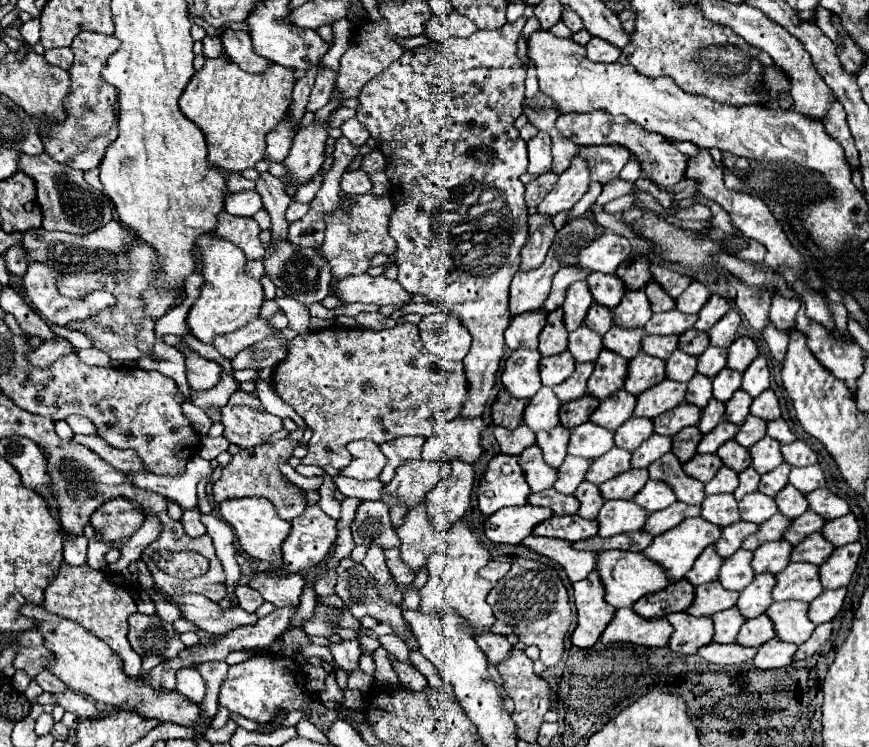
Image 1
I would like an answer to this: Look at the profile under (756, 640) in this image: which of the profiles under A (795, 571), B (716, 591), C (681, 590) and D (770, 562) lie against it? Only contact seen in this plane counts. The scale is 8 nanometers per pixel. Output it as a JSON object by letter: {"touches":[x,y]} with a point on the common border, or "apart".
{"A":"apart","B":"apart","C":"apart","D":"apart"}

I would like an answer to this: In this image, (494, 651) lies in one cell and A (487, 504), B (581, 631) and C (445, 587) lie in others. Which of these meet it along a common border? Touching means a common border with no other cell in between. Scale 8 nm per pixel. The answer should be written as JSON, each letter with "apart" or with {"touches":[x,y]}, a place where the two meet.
{"A":"apart","B":"apart","C":{"touches":[482,634]}}

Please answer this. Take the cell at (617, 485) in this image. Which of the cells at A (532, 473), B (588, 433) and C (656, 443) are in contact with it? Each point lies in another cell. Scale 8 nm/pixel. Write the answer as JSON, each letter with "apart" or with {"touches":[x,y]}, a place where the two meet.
{"A":"apart","B":"apart","C":{"touches":[638,468]}}

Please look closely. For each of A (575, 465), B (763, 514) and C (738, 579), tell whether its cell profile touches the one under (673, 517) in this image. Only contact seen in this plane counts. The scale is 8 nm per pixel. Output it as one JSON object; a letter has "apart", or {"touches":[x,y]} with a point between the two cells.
{"A":"apart","B":"apart","C":"apart"}

